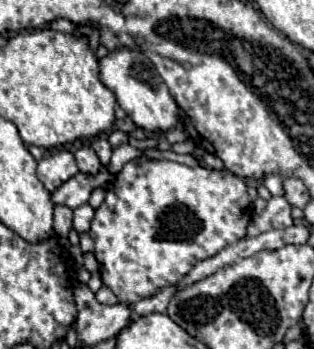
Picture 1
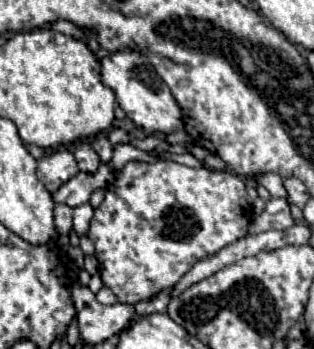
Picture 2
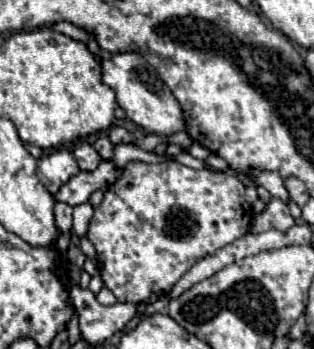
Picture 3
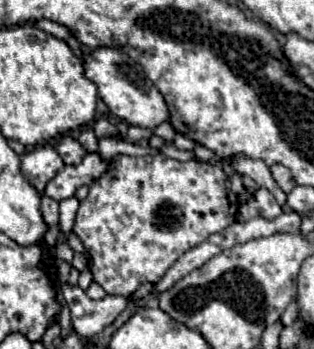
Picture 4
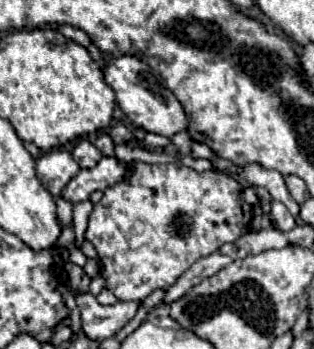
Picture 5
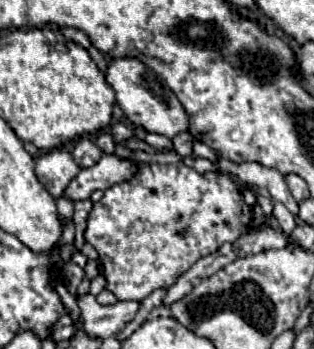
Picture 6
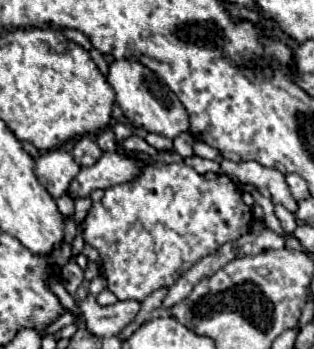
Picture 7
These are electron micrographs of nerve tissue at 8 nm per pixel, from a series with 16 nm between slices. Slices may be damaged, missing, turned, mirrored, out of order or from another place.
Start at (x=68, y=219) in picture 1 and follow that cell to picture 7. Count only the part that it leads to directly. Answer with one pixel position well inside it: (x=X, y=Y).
(x=65, y=204)

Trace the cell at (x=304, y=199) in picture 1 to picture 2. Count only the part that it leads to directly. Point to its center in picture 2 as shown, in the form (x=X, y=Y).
(x=297, y=193)

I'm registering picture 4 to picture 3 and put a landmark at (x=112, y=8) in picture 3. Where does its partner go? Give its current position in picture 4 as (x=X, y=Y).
(x=91, y=2)

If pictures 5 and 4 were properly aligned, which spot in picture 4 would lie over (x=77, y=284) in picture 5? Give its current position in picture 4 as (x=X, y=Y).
(x=66, y=279)

